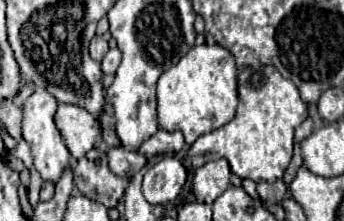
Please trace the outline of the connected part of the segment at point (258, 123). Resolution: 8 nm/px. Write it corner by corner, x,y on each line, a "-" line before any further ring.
274,66
242,68
238,72
238,110
232,122
200,136
188,150
186,160
200,168
206,162
226,158
232,174
250,178
254,182
274,182
282,178
292,160
294,130
308,118
306,104
302,102
298,88
286,80

